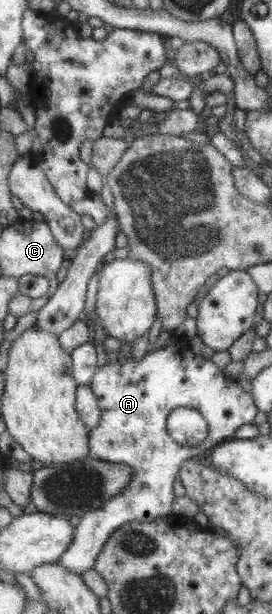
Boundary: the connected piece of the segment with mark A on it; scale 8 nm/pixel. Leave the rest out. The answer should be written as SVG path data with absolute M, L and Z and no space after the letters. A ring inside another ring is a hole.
M179 337L179 343L165 345L155 351L147 352L140 360L128 358L124 361L116 359L106 362L98 368L90 387L97 395L100 409L102 410L101 422L90 430L90 448L96 452L97 458L107 462L130 464L133 469L132 479L127 482L120 493L109 499L101 508L84 514L76 526L75 539L69 545L68 552L61 557L57 564L65 566L69 572L83 575L96 567L105 544L113 536L113 532L122 528L131 521L149 522L173 512L173 482L178 476L177 470L183 466L181 462L199 457L205 457L211 446L233 438L233 432L241 424L253 423L256 413L252 396L237 385L235 380L228 379L222 370L211 359L194 354L189 349L189 339ZM174 408L194 408L206 420L208 433L199 446L179 446L166 431L167 415Z

